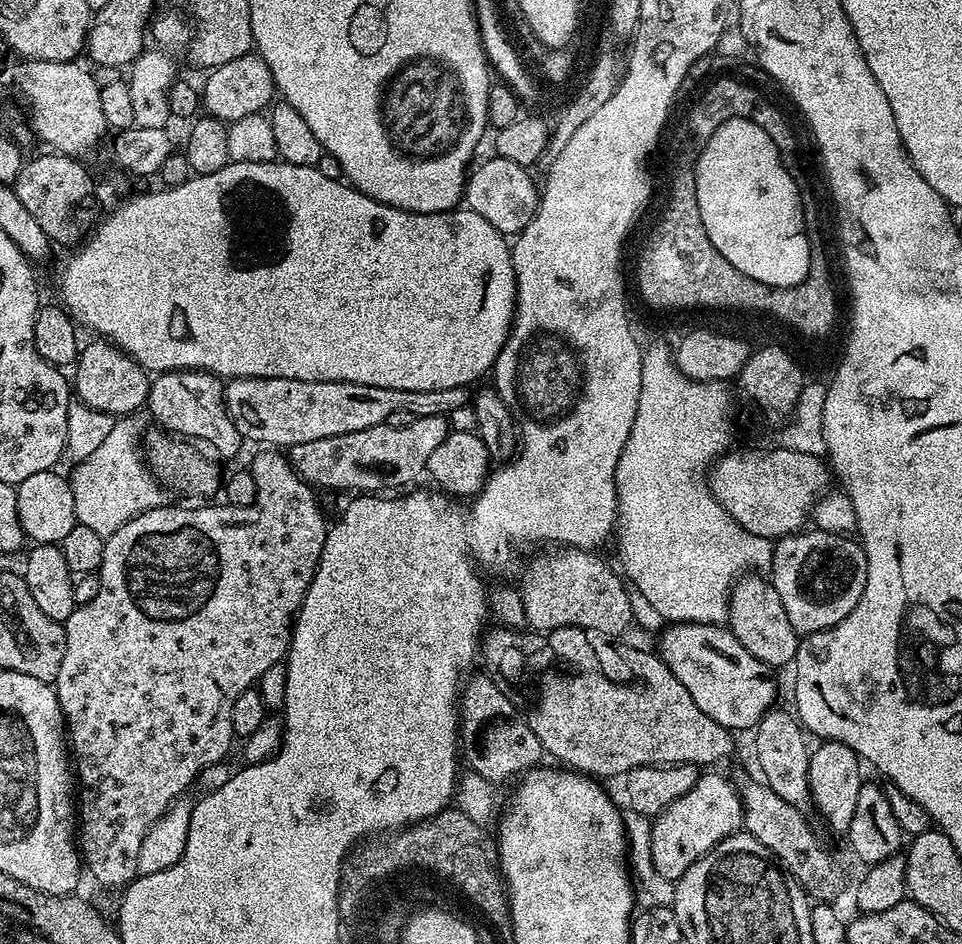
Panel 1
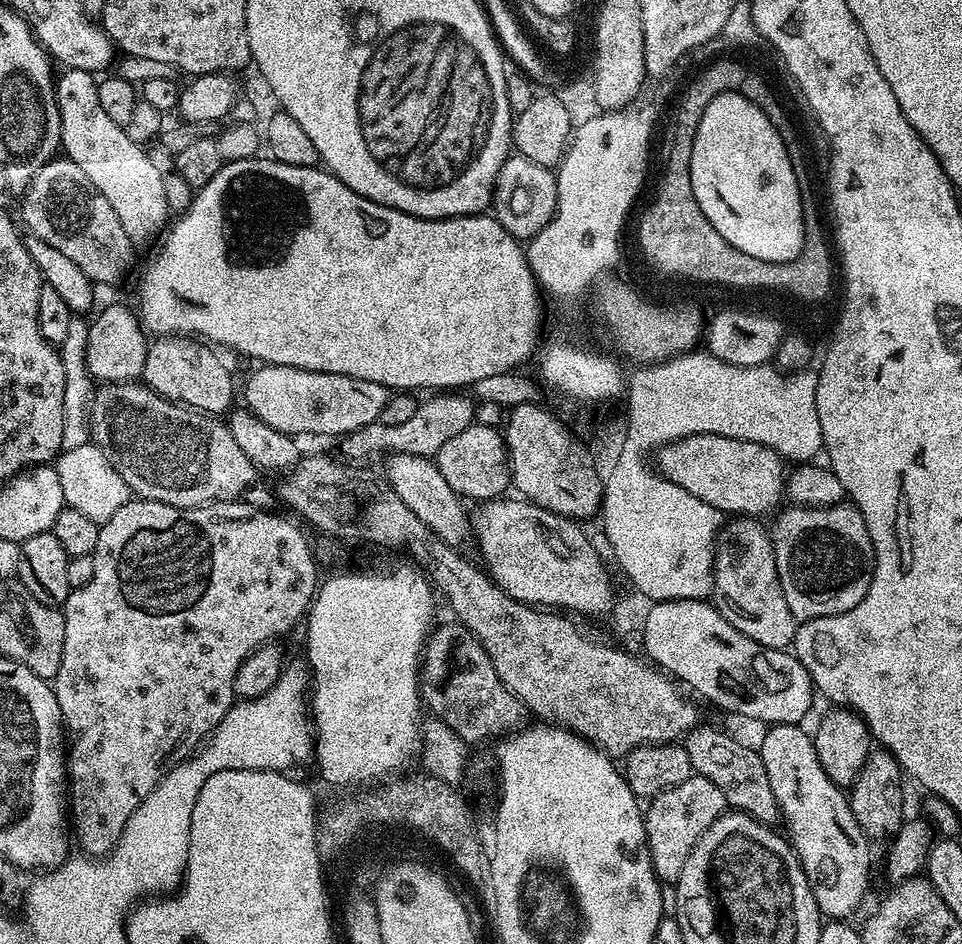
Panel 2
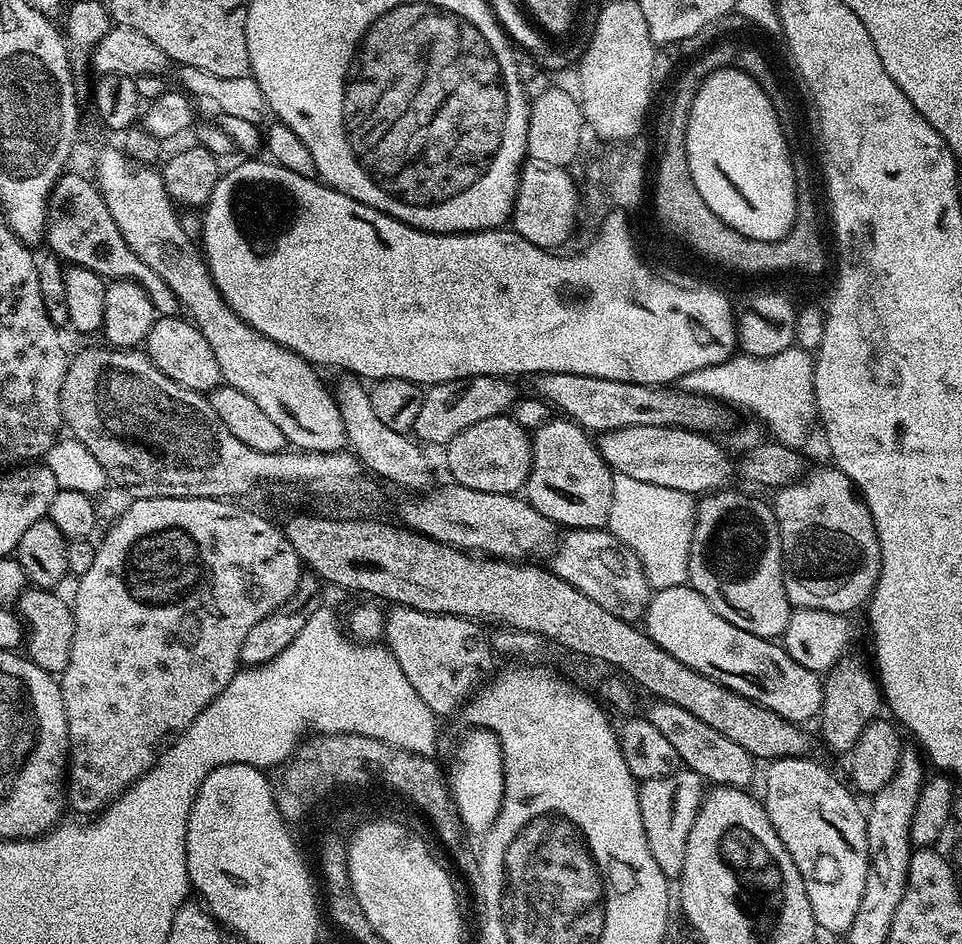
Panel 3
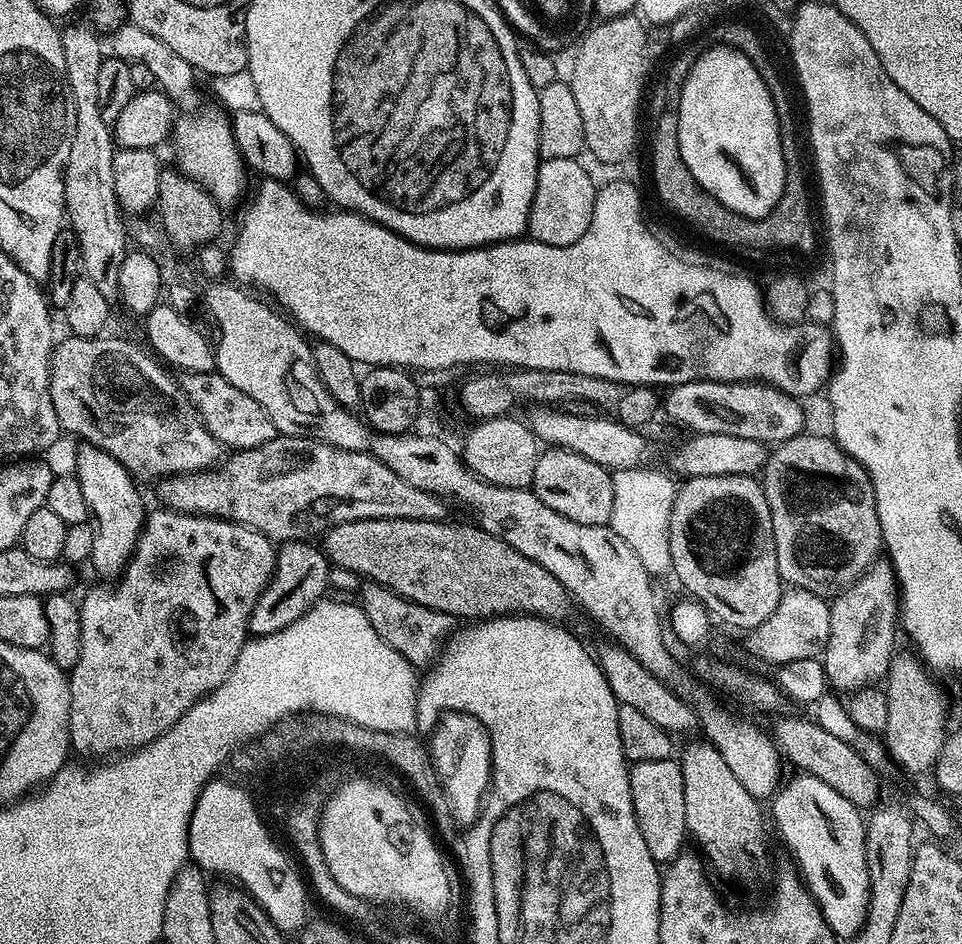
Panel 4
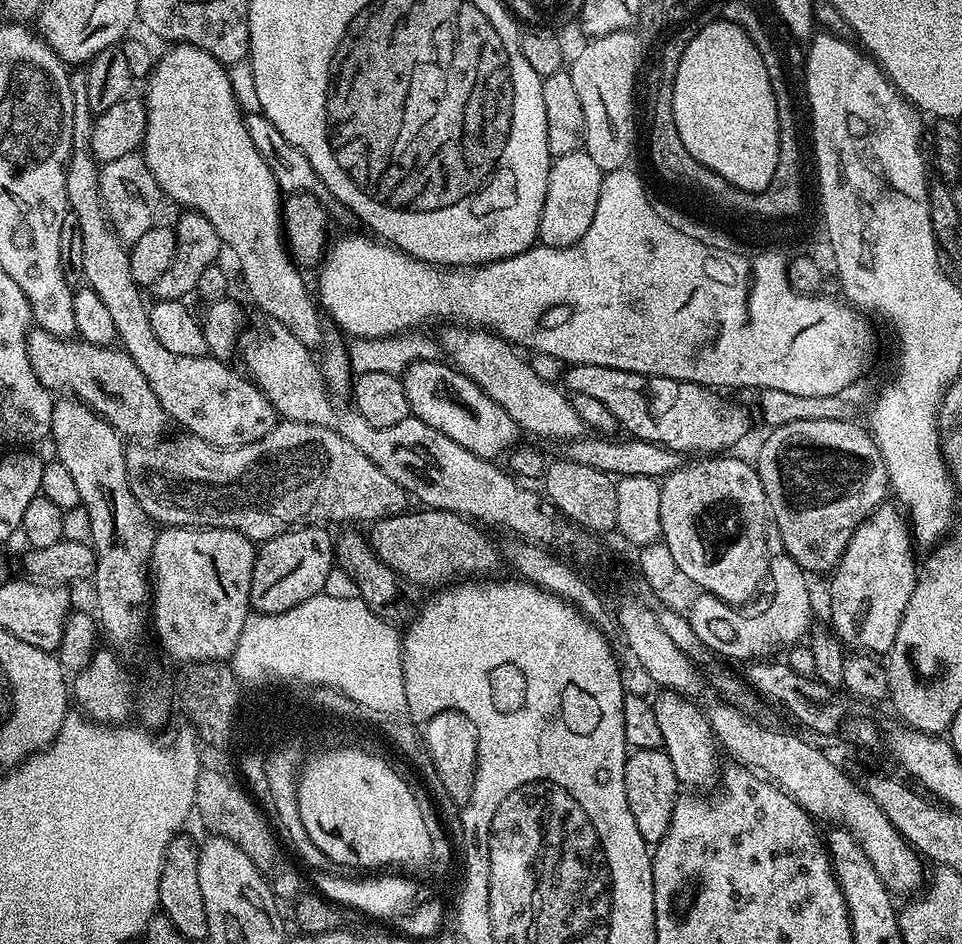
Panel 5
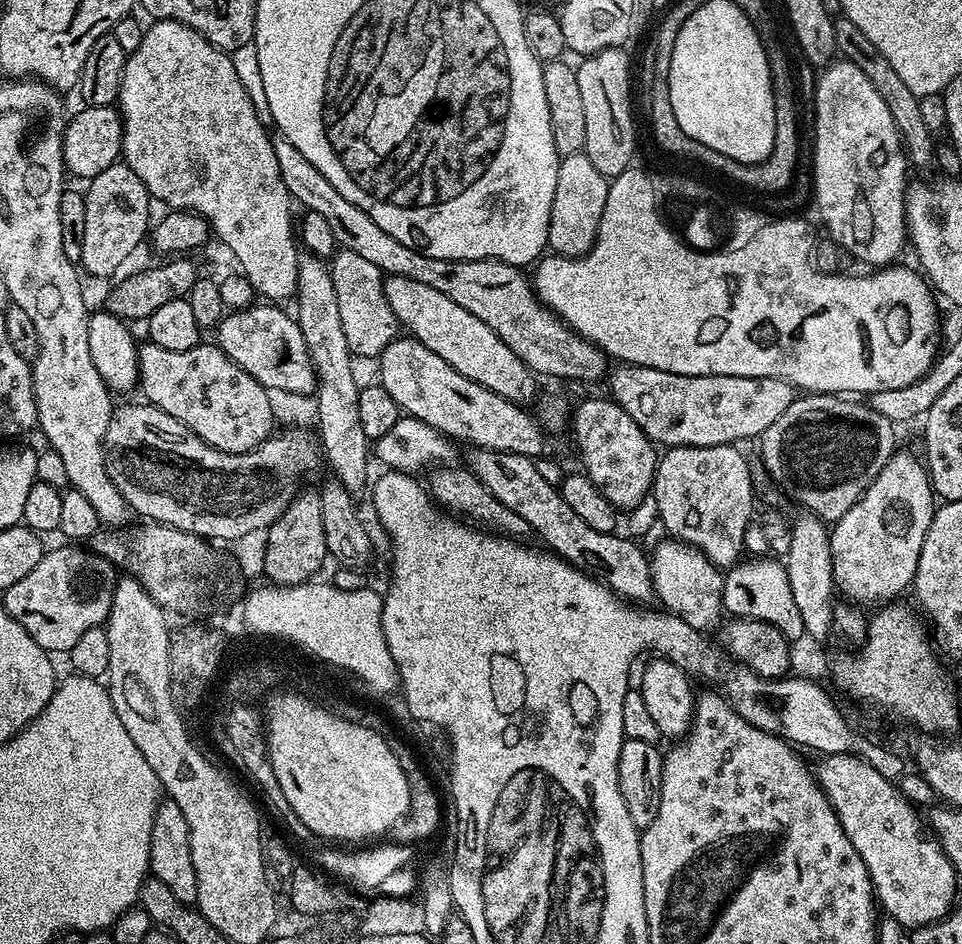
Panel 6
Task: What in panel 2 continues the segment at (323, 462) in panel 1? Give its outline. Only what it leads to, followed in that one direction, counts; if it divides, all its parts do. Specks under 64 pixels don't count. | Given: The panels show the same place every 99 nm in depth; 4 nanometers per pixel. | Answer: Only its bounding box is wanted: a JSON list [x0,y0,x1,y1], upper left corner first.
[339,394,476,462]

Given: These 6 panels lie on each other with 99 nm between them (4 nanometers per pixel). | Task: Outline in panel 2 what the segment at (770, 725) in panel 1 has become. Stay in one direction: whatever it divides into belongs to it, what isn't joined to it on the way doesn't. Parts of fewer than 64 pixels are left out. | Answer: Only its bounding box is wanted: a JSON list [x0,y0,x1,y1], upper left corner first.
[758,724,872,921]

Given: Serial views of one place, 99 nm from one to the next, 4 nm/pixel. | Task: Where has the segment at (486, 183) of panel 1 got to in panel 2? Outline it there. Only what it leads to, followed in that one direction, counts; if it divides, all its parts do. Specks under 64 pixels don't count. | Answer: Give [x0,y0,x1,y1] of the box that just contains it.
[490,155,557,242]

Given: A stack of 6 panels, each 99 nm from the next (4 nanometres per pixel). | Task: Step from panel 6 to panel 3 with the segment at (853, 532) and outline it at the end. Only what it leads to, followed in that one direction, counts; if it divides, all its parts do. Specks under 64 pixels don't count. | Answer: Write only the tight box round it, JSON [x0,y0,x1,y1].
[818,658,882,753]

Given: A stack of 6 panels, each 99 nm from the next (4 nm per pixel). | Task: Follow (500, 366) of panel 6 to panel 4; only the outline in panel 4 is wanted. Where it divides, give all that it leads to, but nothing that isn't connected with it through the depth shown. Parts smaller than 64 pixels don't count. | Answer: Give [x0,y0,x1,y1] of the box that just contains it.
[526,406,652,472]

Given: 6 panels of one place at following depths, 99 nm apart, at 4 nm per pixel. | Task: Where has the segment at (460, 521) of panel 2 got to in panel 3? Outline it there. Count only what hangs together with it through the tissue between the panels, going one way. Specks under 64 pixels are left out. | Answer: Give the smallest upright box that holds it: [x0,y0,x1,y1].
[334,379,431,492]

